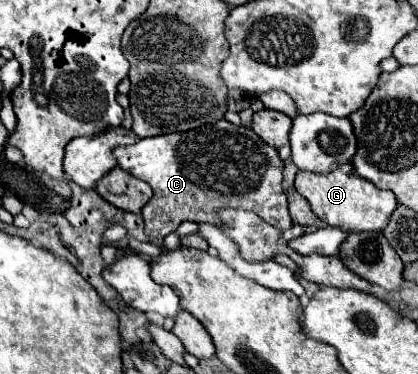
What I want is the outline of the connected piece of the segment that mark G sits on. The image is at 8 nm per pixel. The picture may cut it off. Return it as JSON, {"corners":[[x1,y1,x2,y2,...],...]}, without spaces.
{"corners":[[352,163,340,165,336,171,326,175,316,175,310,171,298,171,296,175,296,191,310,203,312,211,330,227,338,227,344,231,382,231,398,201,392,191,382,191,372,185,368,179,360,177]]}

